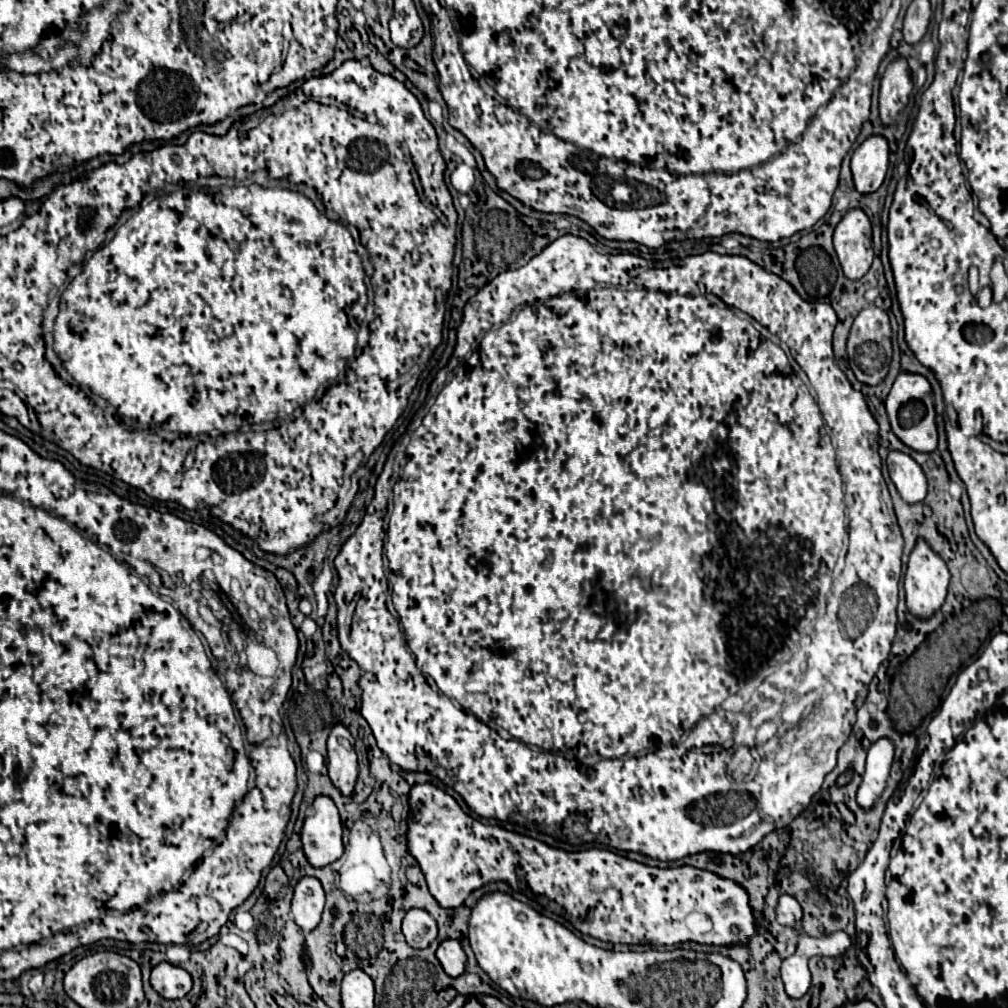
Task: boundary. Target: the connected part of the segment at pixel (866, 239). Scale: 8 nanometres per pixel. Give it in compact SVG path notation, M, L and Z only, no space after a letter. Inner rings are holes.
M849 210L837 224L833 234L833 246L839 256L839 264L847 278L863 278L873 262L871 222L863 210Z

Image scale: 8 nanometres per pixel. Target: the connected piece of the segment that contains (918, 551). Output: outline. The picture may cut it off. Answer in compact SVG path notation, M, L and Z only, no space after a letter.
M919 540L913 548L905 574L907 608L919 620L929 620L945 604L949 588L949 570L945 562Z

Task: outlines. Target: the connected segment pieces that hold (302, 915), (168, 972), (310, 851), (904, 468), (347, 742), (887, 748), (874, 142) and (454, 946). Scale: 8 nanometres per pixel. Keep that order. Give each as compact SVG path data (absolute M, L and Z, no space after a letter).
M303 878L295 886L295 896L291 904L293 920L301 930L311 932L317 928L321 922L323 914L323 904L325 904L325 892L321 888L321 882L317 878Z
M159 964L151 970L151 986L167 1000L179 1000L191 990L191 976L179 966Z
M317 796L313 802L315 814L305 818L301 830L303 852L313 868L323 868L343 854L341 820L331 798Z
M891 452L887 456L887 466L889 466L889 476L897 486L901 498L905 498L905 502L909 504L923 502L927 494L927 480L921 466L911 456L901 452Z
M337 724L327 740L327 770L335 788L343 796L351 796L357 782L357 754L355 740L349 730Z
M887 738L877 740L869 748L867 768L863 774L863 782L857 790L857 804L861 808L871 808L875 804L875 800L879 798L879 794L883 792L891 762L893 762L893 742Z
M883 136L867 138L851 158L851 172L855 190L859 194L877 192L885 180L889 164L889 146Z
M445 940L439 944L437 948L437 958L443 966L443 970L451 976L457 978L461 974L465 974L465 964L467 964L467 956L461 948L461 944L457 940Z

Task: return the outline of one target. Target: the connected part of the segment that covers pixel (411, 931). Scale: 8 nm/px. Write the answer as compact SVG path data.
M413 908L405 914L403 934L411 948L425 950L437 938L437 922L431 918L427 910Z

